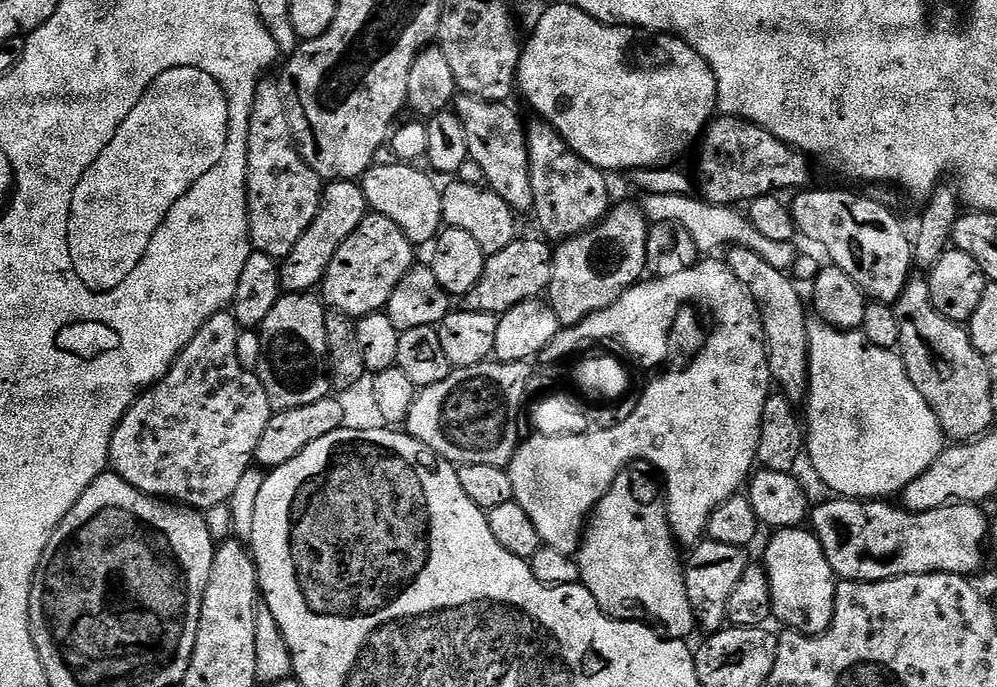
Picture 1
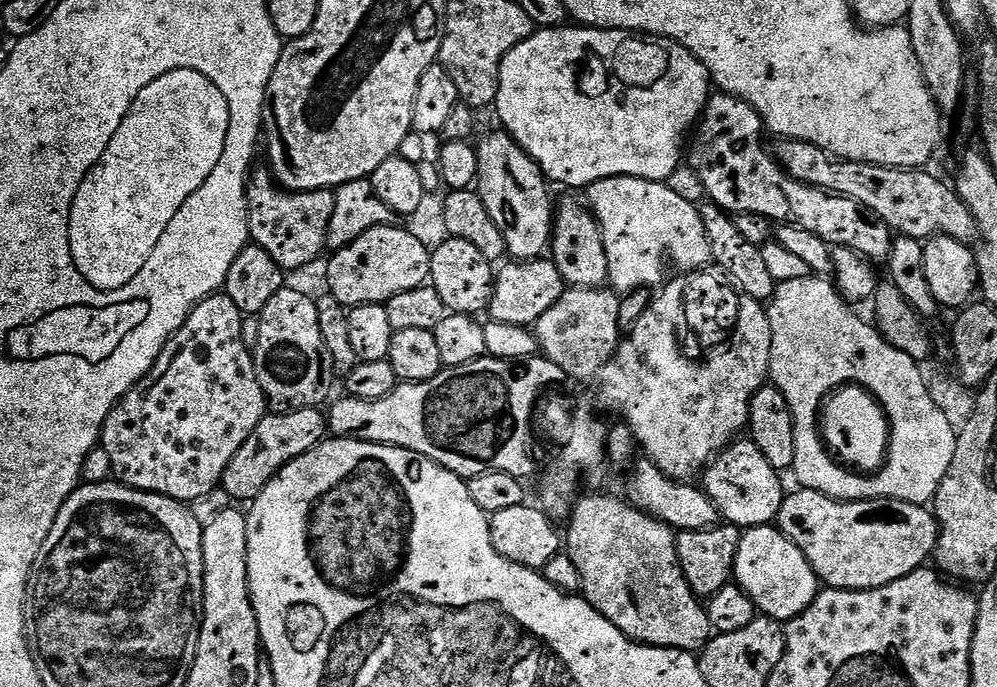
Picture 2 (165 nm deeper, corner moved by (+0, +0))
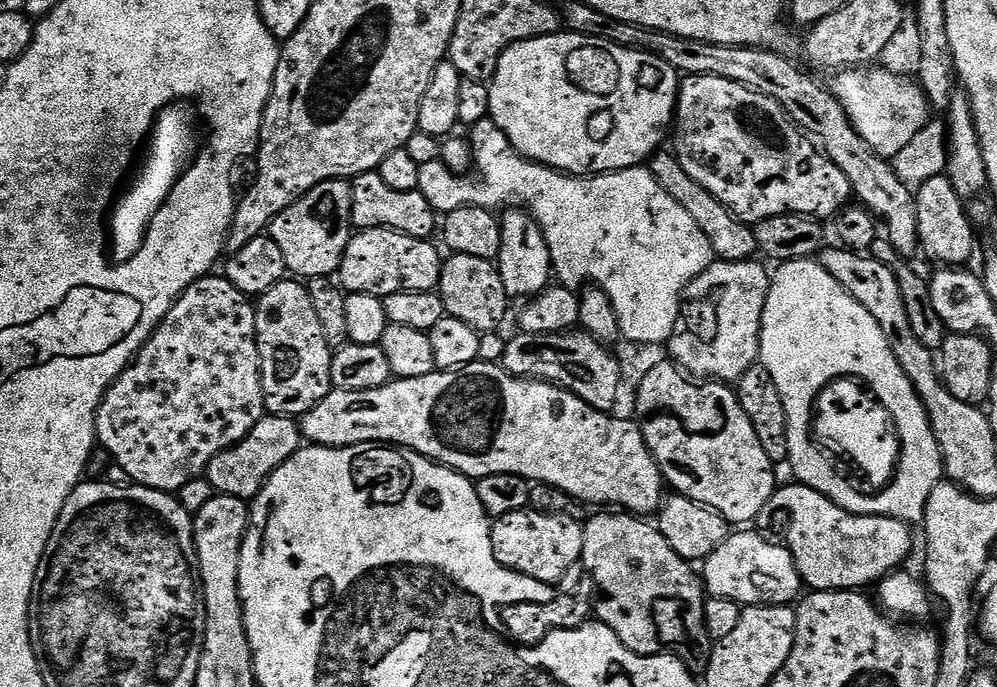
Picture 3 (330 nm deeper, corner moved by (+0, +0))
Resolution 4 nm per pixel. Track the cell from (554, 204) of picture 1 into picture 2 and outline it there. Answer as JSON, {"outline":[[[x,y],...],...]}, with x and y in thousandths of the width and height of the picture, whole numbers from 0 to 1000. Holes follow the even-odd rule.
{"outline":[[[566,282],[556,303],[552,377],[560,387],[567,415],[575,419],[600,419],[611,412],[608,358],[602,339],[602,326],[593,301],[581,284]]]}

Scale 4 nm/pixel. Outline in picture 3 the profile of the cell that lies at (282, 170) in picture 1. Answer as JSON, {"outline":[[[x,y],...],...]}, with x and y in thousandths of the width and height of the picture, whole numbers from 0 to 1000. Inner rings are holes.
{"outline":[[[328,262],[295,294],[273,320],[268,342],[283,362],[290,397],[297,405],[336,403],[347,358],[353,349],[353,271],[347,262]]]}

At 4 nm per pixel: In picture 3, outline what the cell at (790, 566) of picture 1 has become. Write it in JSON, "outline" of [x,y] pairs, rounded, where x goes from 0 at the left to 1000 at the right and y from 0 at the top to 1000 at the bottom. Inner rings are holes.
{"outline":[[[754,771],[735,773],[728,789],[705,817],[704,843],[709,866],[728,870],[743,882],[793,881],[803,866],[804,846],[792,801],[785,790],[773,792],[768,782],[750,773]]]}

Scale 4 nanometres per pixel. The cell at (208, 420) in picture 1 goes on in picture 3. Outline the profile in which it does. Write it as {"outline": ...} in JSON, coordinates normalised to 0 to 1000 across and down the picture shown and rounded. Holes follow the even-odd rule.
{"outline":[[[217,400],[204,402],[178,434],[140,514],[108,563],[96,598],[99,651],[116,668],[133,706],[180,718],[188,703],[204,694],[216,664],[243,643],[267,604],[254,438],[224,400]]]}

